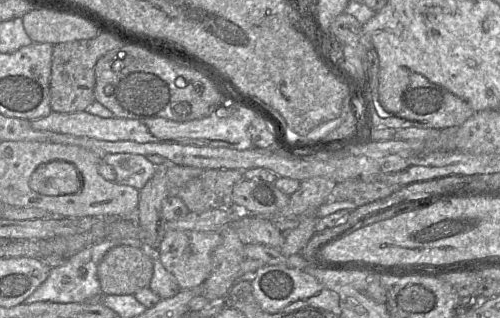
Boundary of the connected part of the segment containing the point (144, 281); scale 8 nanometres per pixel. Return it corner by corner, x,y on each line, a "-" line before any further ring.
143,245
142,248
120,246
109,250
100,261
97,276
103,295
134,295
138,290
149,287
153,276
153,259

